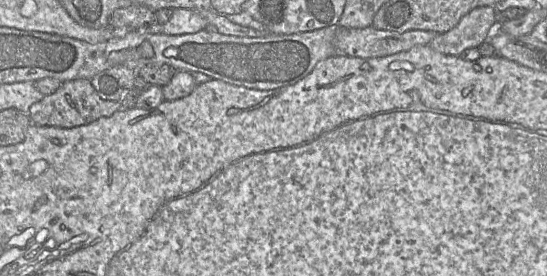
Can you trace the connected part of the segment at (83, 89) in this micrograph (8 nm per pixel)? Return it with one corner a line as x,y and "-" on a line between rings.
75,79
62,82
54,93
46,95
40,101
34,103
30,107
28,115
35,125
72,128
89,124
101,117
109,117
122,108
119,101
102,99
89,79

